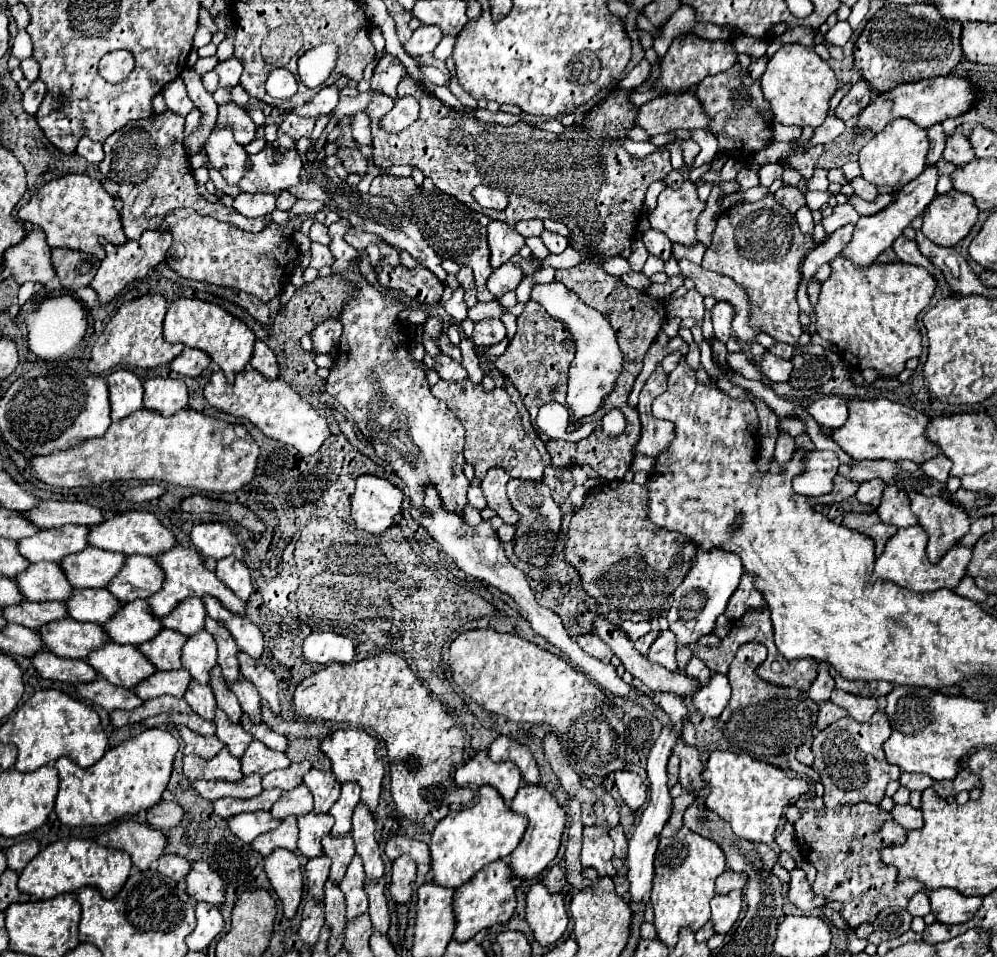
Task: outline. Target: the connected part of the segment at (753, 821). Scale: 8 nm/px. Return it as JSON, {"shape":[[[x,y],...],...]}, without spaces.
{"shape":[[[713,751],[703,777],[711,789],[705,799],[707,807],[715,811],[721,819],[729,821],[735,835],[755,843],[765,843],[773,849],[777,847],[775,831],[779,819],[783,817],[783,809],[809,791],[809,783],[805,779],[791,777],[787,771],[753,759],[747,753]]]}

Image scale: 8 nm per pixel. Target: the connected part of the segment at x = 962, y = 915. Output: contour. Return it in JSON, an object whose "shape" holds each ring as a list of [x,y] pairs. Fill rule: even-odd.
{"shape":[[[935,889],[929,893],[931,899],[931,913],[937,917],[939,923],[955,925],[965,923],[971,919],[977,909],[981,907],[981,897],[963,897],[959,891],[951,889]]]}

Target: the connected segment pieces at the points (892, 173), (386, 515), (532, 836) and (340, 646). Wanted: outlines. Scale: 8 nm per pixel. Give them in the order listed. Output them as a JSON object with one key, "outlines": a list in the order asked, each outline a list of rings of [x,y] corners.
{"outlines":[[[[895,119],[887,123],[887,127],[879,133],[875,133],[859,151],[859,165],[863,179],[867,179],[873,185],[907,185],[909,181],[917,179],[921,171],[925,169],[925,157],[929,151],[929,139],[927,131],[923,127],[917,127],[909,119]]],[[[361,475],[357,477],[357,489],[351,495],[351,517],[357,529],[367,533],[383,533],[393,525],[401,511],[403,493],[383,477]]],[[[523,785],[517,795],[511,801],[511,809],[515,813],[527,815],[529,817],[529,827],[521,839],[521,843],[517,845],[517,849],[511,853],[511,871],[515,877],[519,879],[529,879],[535,877],[537,873],[541,873],[557,855],[559,845],[561,845],[561,835],[567,823],[567,815],[565,809],[557,803],[557,799],[541,785]]],[[[333,631],[311,633],[305,639],[303,655],[307,661],[329,665],[329,663],[349,663],[355,655],[355,645],[349,637],[337,635]]]]}

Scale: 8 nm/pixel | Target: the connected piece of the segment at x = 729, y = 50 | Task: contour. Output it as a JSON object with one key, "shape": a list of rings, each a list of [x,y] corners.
{"shape":[[[693,33],[677,35],[661,59],[661,77],[655,81],[655,87],[667,87],[675,93],[685,91],[693,83],[701,83],[707,75],[717,75],[731,69],[737,63],[737,53],[731,41],[707,41]]]}

